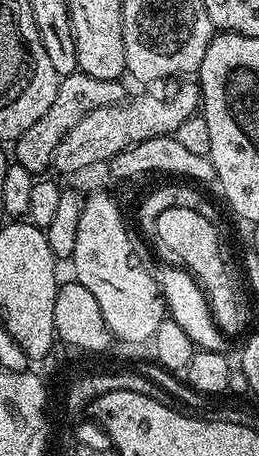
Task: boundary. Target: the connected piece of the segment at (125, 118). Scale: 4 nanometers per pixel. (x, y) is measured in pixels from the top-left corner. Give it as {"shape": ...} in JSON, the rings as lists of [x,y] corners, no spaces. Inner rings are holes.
{"shape":[[[199,82],[177,83],[180,84],[165,95],[140,95],[137,99],[129,98],[113,107],[103,107],[94,109],[94,113],[86,113],[86,117],[82,117],[82,121],[78,121],[78,125],[74,125],[74,129],[70,129],[66,137],[62,137],[52,158],[52,167],[64,175],[72,175],[75,171],[84,171],[87,167],[94,166],[95,163],[107,164],[118,153],[150,137],[175,136],[178,125],[197,114],[202,107]]]}

